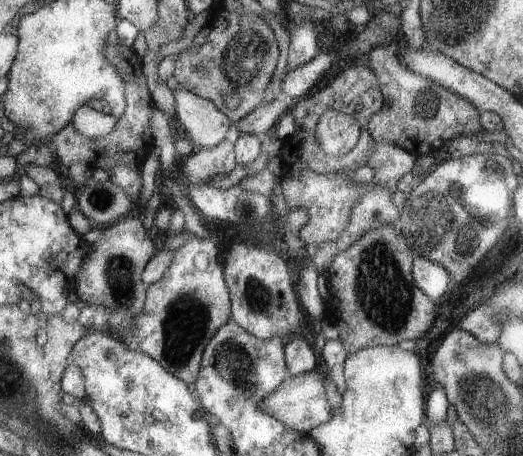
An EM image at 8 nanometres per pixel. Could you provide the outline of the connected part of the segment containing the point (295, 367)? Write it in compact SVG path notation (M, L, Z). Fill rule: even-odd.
M291 336L285 345L286 364L289 376L314 373L319 366L315 350L302 336Z

